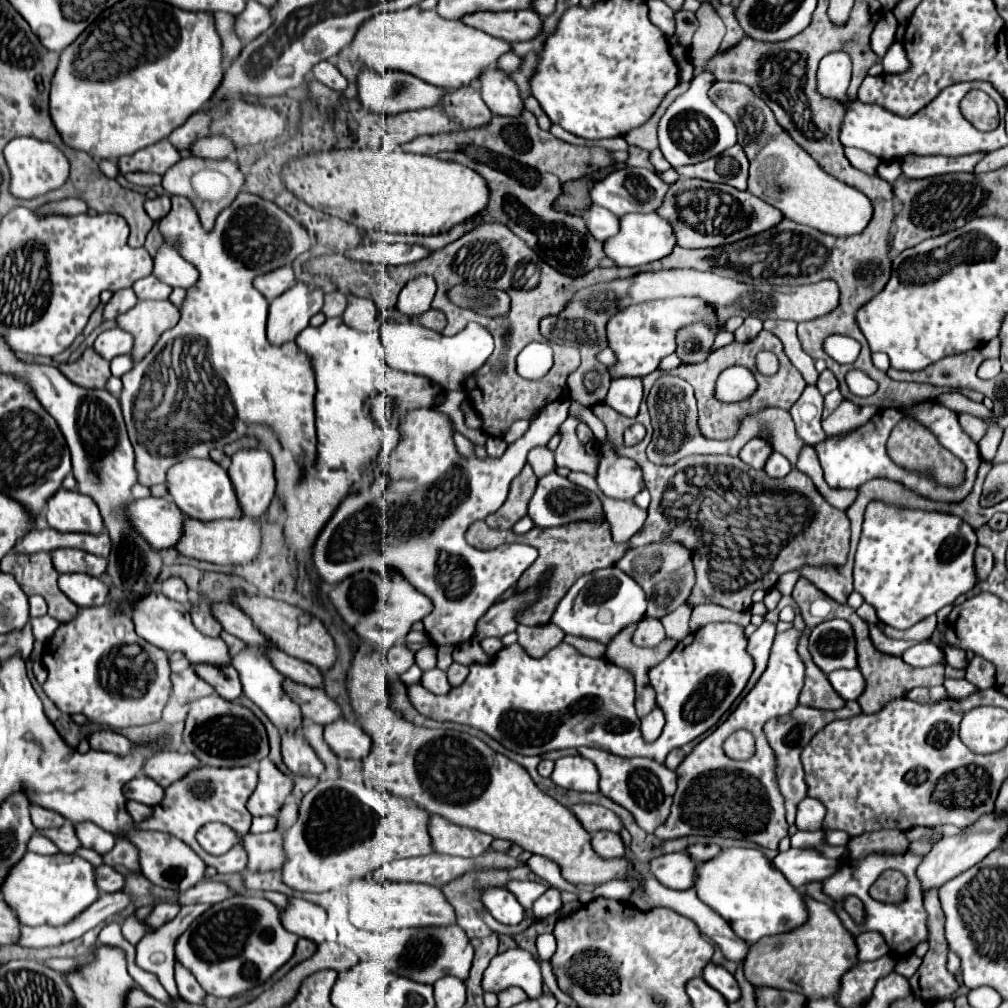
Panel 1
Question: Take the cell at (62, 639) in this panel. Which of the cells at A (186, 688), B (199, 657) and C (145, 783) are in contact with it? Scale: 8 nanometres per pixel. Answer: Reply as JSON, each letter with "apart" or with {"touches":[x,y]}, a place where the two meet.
{"A":{"touches":[172,685]},"B":{"touches":[144,639]},"C":"apart"}

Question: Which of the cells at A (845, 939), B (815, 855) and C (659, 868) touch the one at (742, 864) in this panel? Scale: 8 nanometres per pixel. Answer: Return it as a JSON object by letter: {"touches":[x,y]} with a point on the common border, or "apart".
{"A":{"touches":[789,930]},"B":{"touches":[785,877]},"C":{"touches":[695,875]}}

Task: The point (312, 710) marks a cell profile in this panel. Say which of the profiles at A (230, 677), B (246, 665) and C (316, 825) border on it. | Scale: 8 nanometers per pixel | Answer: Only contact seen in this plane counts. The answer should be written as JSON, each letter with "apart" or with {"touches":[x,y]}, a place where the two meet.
{"A":"apart","B":{"touches":[292,699]},"C":"apart"}

